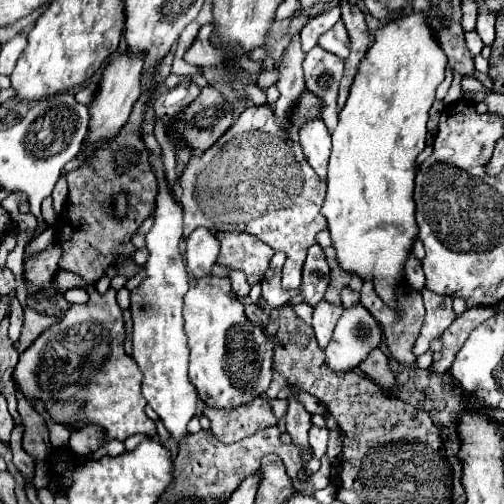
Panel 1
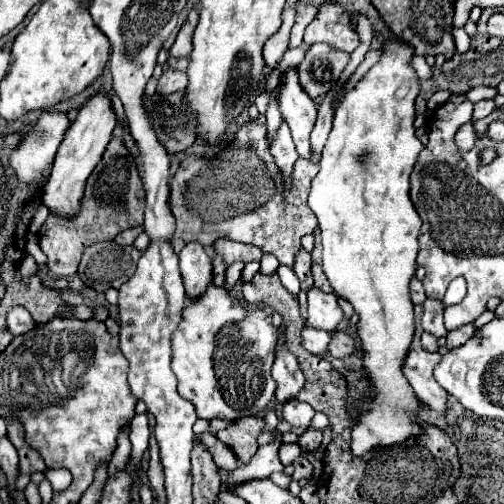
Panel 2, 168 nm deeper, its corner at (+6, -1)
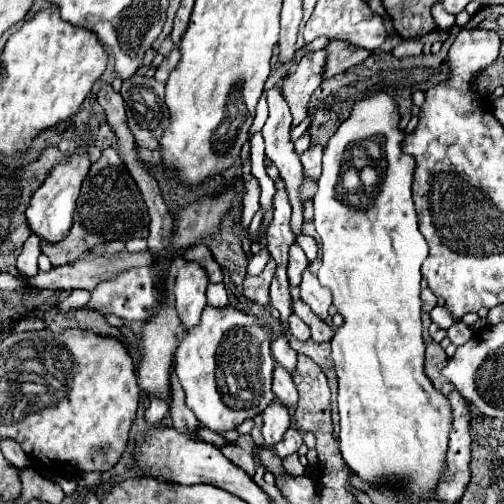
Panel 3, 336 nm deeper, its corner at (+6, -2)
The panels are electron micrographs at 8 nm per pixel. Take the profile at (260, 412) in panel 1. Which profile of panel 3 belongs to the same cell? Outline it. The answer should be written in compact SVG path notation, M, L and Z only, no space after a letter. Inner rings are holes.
M241 435L233 447L223 447L221 453L237 467L241 467L247 475L255 475L255 461L253 461L253 455L249 451L249 447L253 447L253 439L251 435Z

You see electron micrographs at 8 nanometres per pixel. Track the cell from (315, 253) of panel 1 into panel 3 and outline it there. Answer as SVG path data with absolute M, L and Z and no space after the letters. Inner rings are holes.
M293 245L291 251L289 251L289 267L287 267L289 283L291 283L293 287L297 287L297 285L301 283L301 273L305 271L307 263L309 263L309 261L307 261L305 253L303 253L297 245Z

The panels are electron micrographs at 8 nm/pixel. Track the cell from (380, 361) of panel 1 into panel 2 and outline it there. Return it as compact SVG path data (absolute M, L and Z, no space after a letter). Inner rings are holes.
M335 330L333 332L333 346L329 348L329 354L335 358L347 358L355 352L355 342L351 336L347 336L347 332L343 330Z

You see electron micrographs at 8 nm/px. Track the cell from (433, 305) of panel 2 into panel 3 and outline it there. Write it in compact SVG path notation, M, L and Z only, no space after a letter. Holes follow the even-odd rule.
M437 305L437 307L431 311L431 319L433 319L433 323L437 323L441 329L449 329L449 327L455 323L451 311L449 311L447 307L443 307L443 305Z

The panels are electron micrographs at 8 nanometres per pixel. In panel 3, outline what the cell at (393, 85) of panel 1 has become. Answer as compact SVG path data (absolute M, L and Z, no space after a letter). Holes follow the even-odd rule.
M377 93L377 95L371 95L367 99L361 99L361 103L357 103L357 107L353 107L351 111L351 117L341 123L341 127L337 129L337 133L329 139L329 145L323 153L323 173L319 177L319 189L313 197L313 203L315 203L315 229L321 237L321 243L323 243L323 265L319 269L319 281L323 287L327 287L333 295L333 305L337 307L339 315L343 317L343 325L339 329L335 329L335 335L331 339L331 357L333 357L333 363L335 363L335 373L339 377L339 395L337 395L337 405L339 405L339 445L341 445L341 455L347 463L347 467L365 483L377 487L377 489L397 489L397 495L401 499L407 499L409 503L421 503L425 499L435 499L435 491L437 491L437 485L441 481L441 477L445 475L445 453L447 453L447 443L449 443L449 431L453 427L453 417L451 417L451 407L449 407L449 399L437 391L433 387L433 383L429 381L429 377L425 375L425 343L423 343L423 337L421 337L421 299L419 299L419 283L421 283L421 263L425 261L429 249L427 249L427 241L425 237L421 235L419 231L419 225L417 225L417 215L415 215L415 205L413 205L413 199L411 199L411 181L413 181L413 171L415 171L415 159L411 155L405 155L401 151L401 137L405 137L399 129L399 113L397 113L397 105L393 101L393 97L389 97L387 93ZM363 139L383 139L383 153L385 153L385 159L387 159L387 171L379 183L379 193L377 193L377 199L375 199L375 205L367 211L355 211L347 205L343 205L341 201L335 199L335 187L339 183L339 175L341 175L341 159L343 159L343 153L347 149L349 143L355 143L355 141L363 141Z

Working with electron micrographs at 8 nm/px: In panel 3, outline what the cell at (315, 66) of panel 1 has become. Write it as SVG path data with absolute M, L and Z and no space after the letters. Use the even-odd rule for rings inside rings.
M333 39L327 45L327 55L329 55L329 59L327 59L325 79L333 77L333 75L337 75L341 71L347 71L349 67L353 67L357 63L363 63L371 55L371 51L355 47L351 43L347 43L347 41L335 41Z

